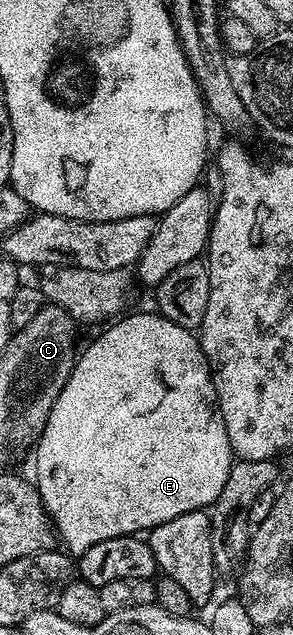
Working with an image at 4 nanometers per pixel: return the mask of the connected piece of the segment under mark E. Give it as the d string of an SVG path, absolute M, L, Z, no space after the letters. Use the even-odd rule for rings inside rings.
M151 311L136 312L133 316L121 315L119 319L105 327L109 328L85 352L83 349L77 355L70 378L66 386L62 386L62 394L58 394L50 410L50 418L46 418L46 426L42 430L40 439L36 441L34 483L36 489L40 491L44 511L48 513L48 519L59 543L72 554L90 550L90 546L98 542L106 542L110 538L147 533L162 522L170 522L170 518L178 518L178 514L211 509L218 496L222 494L222 486L226 486L226 478L234 463L230 438L226 434L226 426L222 422L222 414L216 404L212 371L208 368L204 357L199 335L191 328L183 328L170 322L170 318L161 316L159 311Z

